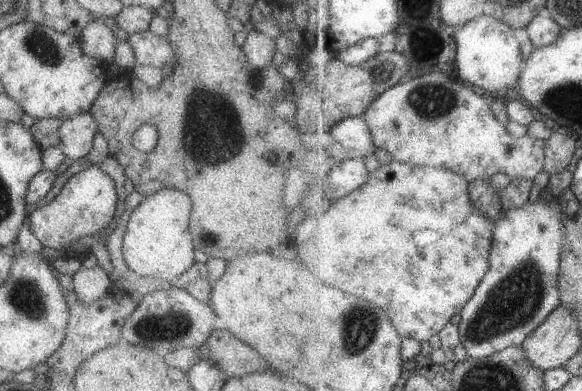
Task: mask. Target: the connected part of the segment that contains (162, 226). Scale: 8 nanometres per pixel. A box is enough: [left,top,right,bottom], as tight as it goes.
[121,188,195,286]

